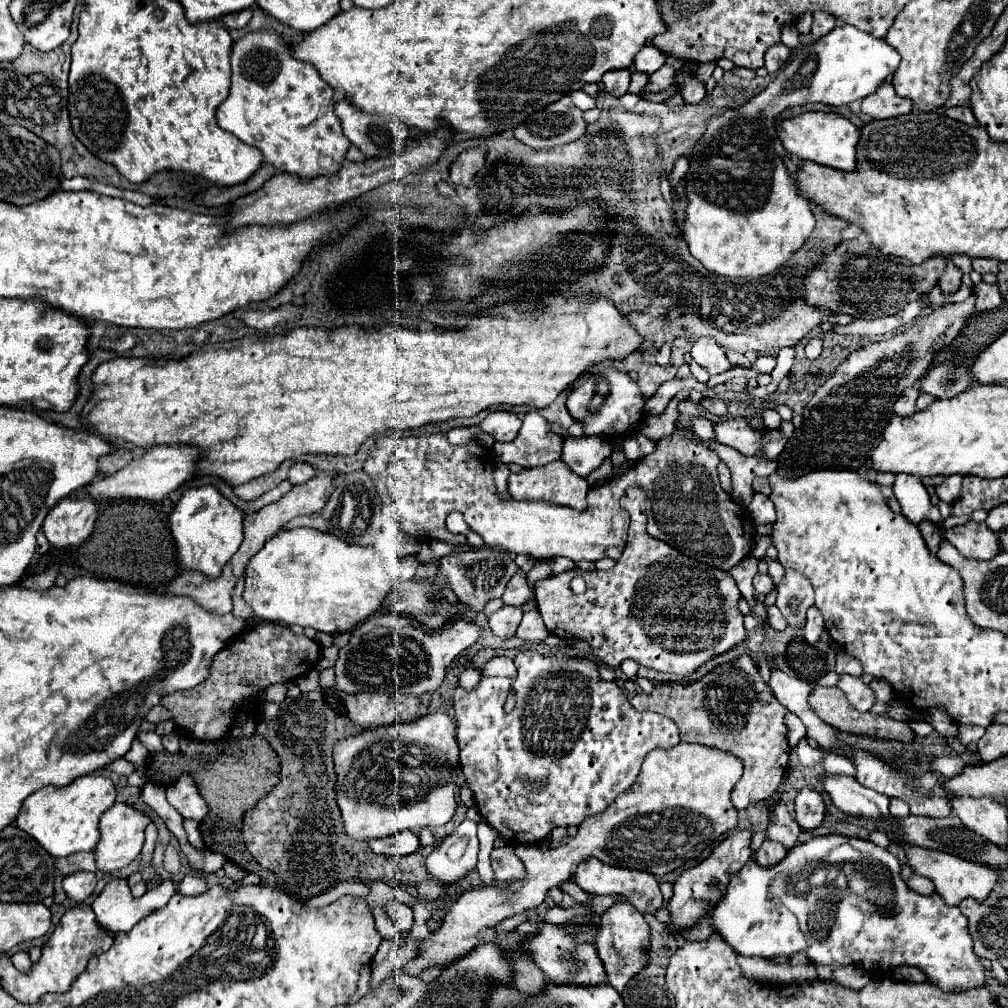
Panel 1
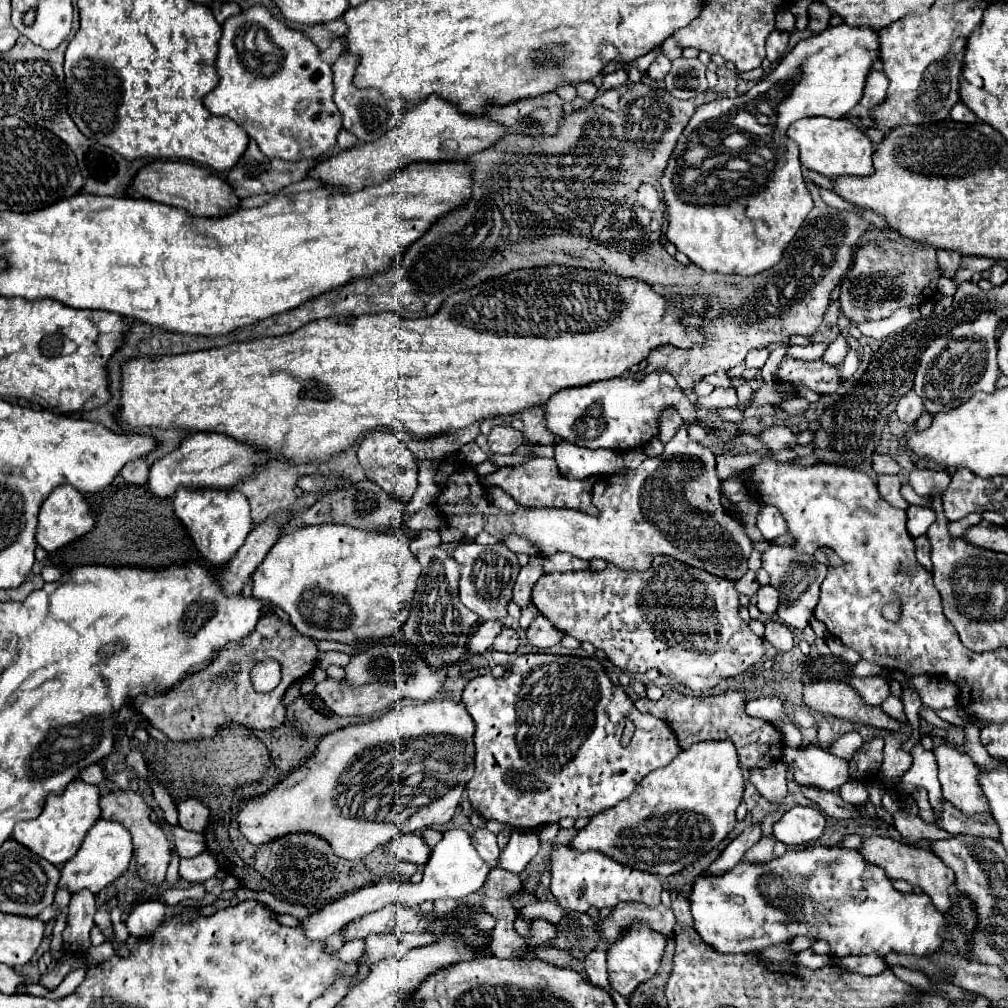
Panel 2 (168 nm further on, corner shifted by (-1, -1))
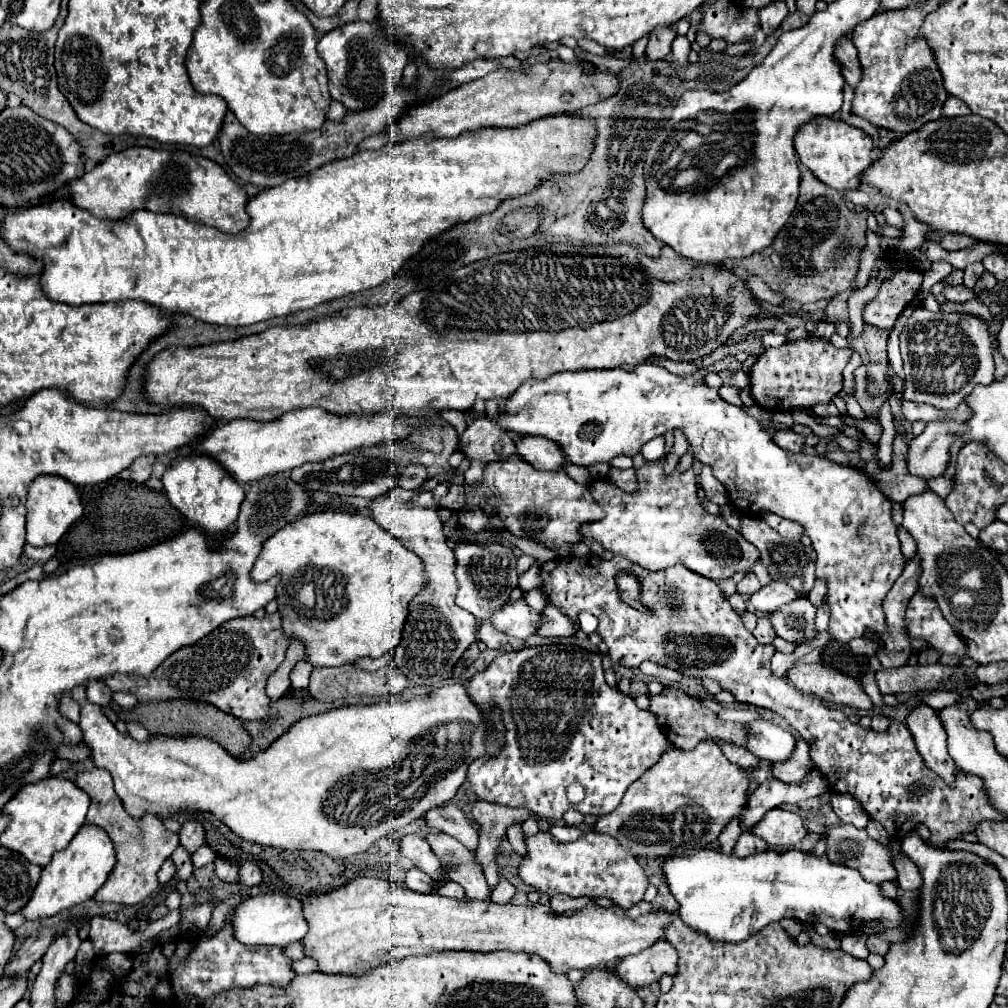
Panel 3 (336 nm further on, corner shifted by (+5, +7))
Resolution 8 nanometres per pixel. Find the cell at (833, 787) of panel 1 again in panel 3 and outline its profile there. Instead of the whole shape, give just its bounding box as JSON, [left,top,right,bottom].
[744,720,794,762]

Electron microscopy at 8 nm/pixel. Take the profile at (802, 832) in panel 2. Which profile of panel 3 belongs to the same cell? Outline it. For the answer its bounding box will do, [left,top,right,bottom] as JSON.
[750,808,806,848]

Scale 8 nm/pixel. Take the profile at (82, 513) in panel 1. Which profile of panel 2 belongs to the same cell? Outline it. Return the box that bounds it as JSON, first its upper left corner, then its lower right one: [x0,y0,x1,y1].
[36,486,94,553]

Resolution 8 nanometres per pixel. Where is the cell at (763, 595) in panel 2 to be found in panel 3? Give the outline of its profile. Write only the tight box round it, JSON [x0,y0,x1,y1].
[750,582,800,614]

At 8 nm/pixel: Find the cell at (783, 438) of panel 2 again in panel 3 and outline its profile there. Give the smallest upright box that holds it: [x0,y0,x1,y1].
[774,430,804,452]

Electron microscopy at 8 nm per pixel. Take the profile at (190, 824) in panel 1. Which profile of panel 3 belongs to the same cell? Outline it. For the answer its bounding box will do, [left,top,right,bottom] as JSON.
[126,722,150,740]

